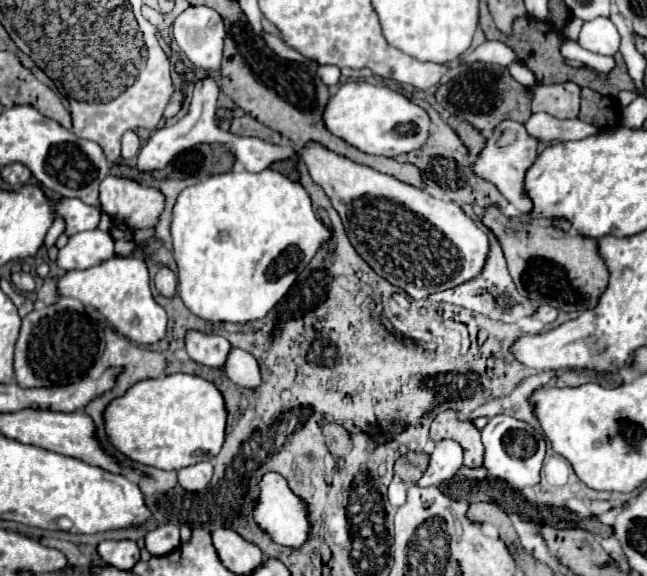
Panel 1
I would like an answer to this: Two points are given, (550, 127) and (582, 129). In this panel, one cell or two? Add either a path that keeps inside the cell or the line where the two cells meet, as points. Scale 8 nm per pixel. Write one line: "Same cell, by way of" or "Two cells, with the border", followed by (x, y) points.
Same cell, by way of (566, 133)

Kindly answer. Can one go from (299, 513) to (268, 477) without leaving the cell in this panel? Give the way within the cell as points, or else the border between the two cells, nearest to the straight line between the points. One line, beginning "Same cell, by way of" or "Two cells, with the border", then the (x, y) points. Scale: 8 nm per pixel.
Same cell, by way of (281, 498)

